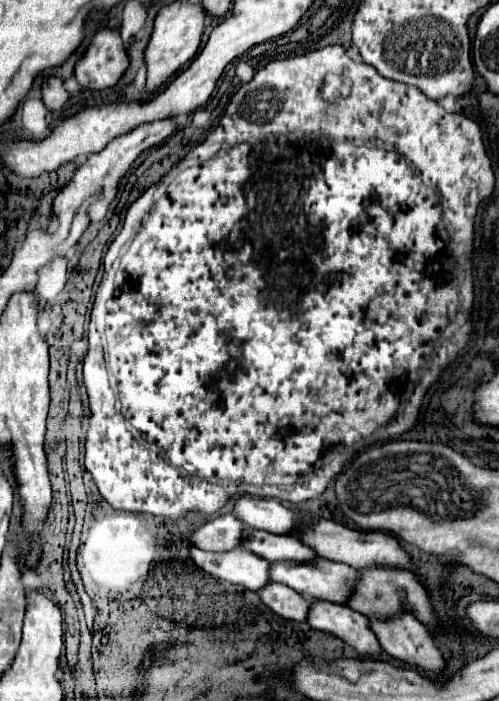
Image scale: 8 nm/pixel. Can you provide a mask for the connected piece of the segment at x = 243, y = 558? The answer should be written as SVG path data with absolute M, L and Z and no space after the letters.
M190 546L190 558L200 570L210 574L212 578L244 586L246 590L258 590L270 582L270 562L254 556L242 546L230 552L204 552L196 546Z

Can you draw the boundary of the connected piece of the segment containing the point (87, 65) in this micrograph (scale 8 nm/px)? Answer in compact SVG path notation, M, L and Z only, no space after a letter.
M102 28L92 38L86 54L78 60L74 78L84 88L106 90L118 84L128 64L128 54L118 30Z

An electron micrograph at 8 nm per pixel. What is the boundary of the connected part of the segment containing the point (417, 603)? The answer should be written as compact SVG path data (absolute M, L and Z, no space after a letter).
M370 566L366 570L360 570L360 576L362 576L362 584L358 584L358 588L354 588L354 596L350 598L350 604L348 604L350 608L354 608L366 616L390 616L400 610L410 610L422 624L436 624L426 590L410 570L398 570L398 568L388 568L388 566Z

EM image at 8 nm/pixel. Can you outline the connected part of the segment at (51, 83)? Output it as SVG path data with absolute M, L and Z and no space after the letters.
M48 78L42 84L42 102L48 110L52 112L60 112L64 108L64 104L68 102L70 94L64 90L64 84L60 78Z

